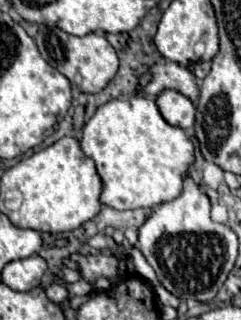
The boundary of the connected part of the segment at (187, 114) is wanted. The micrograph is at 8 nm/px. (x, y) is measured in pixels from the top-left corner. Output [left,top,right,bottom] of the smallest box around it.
[156,90,196,130]

